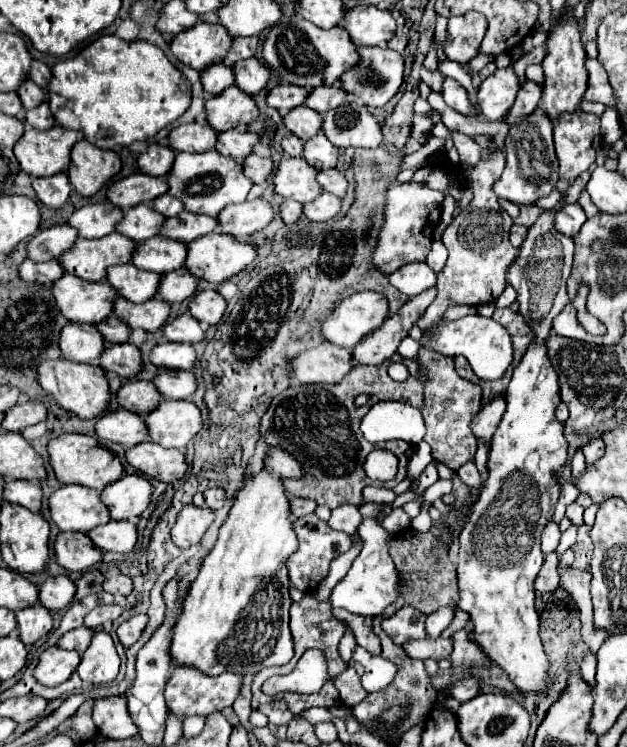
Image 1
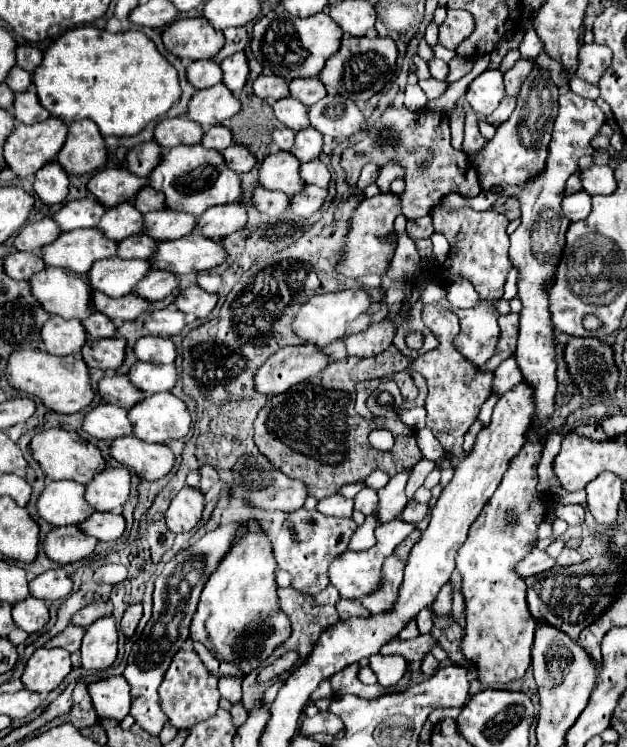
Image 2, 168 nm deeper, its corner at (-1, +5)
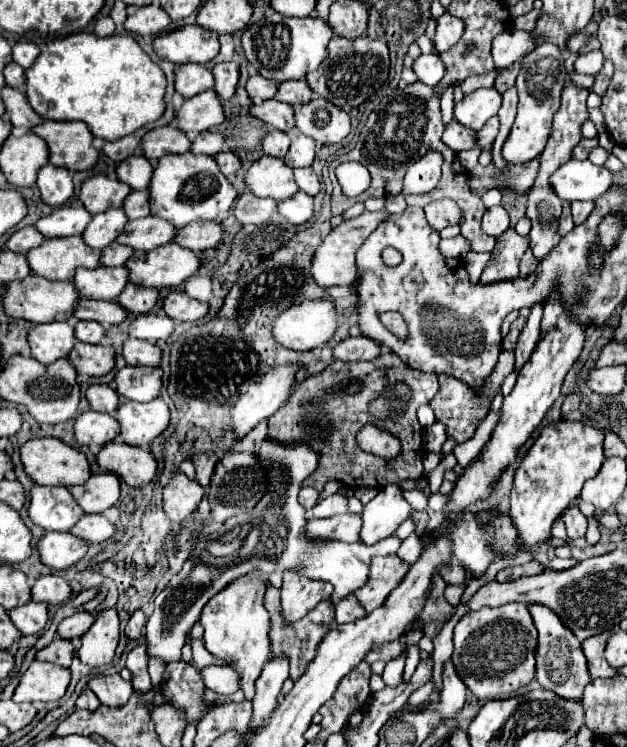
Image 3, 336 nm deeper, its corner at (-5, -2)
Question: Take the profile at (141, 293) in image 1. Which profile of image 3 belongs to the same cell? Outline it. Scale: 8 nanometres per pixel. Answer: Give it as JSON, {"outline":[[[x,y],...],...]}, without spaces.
{"outline":[[[119,266],[119,268],[77,268],[75,276],[73,276],[73,284],[79,296],[87,296],[87,298],[95,298],[95,300],[109,300],[113,302],[119,292],[123,292],[125,284],[127,284],[127,268]]]}

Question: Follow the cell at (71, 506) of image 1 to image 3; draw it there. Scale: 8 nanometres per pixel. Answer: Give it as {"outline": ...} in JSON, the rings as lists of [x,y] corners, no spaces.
{"outline":[[[33,486],[27,514],[43,530],[69,532],[79,522],[79,516],[83,516],[83,510],[75,504],[69,488]]]}

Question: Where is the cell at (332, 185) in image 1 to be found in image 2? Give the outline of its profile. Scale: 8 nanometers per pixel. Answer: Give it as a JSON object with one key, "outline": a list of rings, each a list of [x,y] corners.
{"outline":[[[311,161],[311,163],[303,163],[301,165],[301,177],[307,181],[307,183],[313,183],[313,185],[319,185],[319,187],[329,187],[331,183],[331,173],[327,169],[327,165],[323,165],[321,161]]]}

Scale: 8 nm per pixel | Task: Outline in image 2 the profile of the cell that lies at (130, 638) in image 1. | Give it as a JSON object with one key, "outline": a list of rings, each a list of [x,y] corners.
{"outline":[[[131,605],[131,607],[127,607],[127,611],[125,611],[123,619],[121,619],[121,631],[123,631],[123,635],[125,635],[127,639],[135,635],[135,629],[137,629],[137,625],[139,625],[139,621],[141,621],[141,615],[143,615],[143,607],[141,607],[141,605]]]}

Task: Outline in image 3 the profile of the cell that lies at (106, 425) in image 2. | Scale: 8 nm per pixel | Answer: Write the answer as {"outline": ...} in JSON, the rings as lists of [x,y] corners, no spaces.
{"outline":[[[87,410],[75,420],[75,440],[79,444],[103,446],[117,436],[119,436],[119,422],[109,414]]]}

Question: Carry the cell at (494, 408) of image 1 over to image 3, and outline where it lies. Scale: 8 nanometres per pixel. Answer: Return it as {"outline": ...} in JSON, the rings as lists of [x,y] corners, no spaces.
{"outline":[[[535,304],[531,308],[531,314],[527,318],[525,328],[521,330],[521,336],[519,336],[519,342],[517,342],[517,348],[515,348],[515,360],[517,360],[515,370],[523,368],[523,364],[529,360],[535,344],[539,342],[539,338],[541,338],[541,318],[543,318],[543,304]]]}

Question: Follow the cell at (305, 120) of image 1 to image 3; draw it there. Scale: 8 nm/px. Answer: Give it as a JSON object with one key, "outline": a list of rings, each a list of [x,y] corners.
{"outline":[[[263,100],[259,104],[253,104],[249,108],[249,114],[259,118],[261,122],[281,130],[281,132],[287,132],[295,126],[295,118],[293,118],[293,108],[289,104],[283,104],[279,100]]]}

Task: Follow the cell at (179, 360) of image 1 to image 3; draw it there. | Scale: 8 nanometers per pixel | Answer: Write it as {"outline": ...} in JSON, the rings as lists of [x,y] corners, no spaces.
{"outline":[[[127,338],[121,356],[129,366],[157,366],[161,360],[161,350],[159,346],[147,344],[145,340]]]}

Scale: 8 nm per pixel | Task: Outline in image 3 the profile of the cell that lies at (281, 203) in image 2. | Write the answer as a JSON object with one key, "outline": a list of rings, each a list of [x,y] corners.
{"outline":[[[243,192],[235,200],[233,214],[239,224],[261,224],[271,214],[275,214],[275,208],[277,208],[275,200],[257,198],[257,196],[251,196],[251,192]]]}

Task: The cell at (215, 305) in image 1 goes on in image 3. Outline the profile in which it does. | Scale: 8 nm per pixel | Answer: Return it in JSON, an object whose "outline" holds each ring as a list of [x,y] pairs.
{"outline":[[[171,290],[163,298],[163,312],[175,322],[197,322],[207,314],[207,304],[189,298],[181,290]]]}

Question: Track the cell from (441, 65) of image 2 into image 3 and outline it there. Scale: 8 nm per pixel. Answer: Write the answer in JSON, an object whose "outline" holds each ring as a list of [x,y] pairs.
{"outline":[[[421,54],[413,62],[413,72],[417,74],[417,78],[423,84],[435,86],[435,84],[439,84],[439,80],[445,74],[445,66],[443,66],[443,62],[441,62],[441,58],[437,54]]]}

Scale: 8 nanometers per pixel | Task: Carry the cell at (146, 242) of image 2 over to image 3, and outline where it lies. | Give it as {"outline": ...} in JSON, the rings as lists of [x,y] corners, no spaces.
{"outline":[[[113,242],[101,250],[101,266],[123,266],[131,256],[133,256],[131,248]]]}

